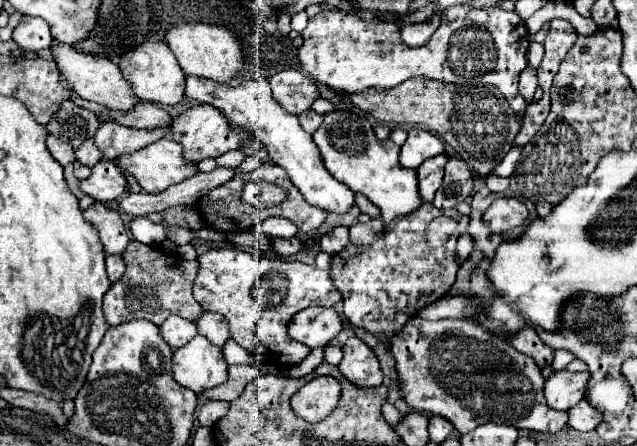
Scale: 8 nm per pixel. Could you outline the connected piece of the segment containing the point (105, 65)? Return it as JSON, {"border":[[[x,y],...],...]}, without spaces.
{"border":[[[51,44],[53,50],[53,60],[57,62],[59,72],[71,82],[73,90],[83,98],[83,100],[91,100],[97,102],[109,110],[133,110],[141,100],[135,96],[135,92],[131,90],[131,82],[127,82],[119,70],[117,64],[113,64],[107,58],[99,58],[99,56],[91,56],[91,54],[81,54],[75,52],[71,46],[67,44]]]}

